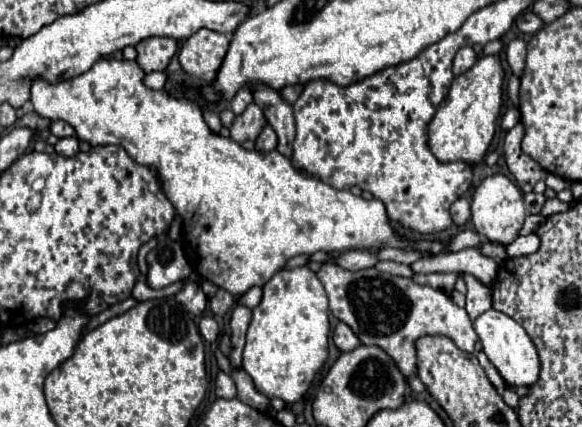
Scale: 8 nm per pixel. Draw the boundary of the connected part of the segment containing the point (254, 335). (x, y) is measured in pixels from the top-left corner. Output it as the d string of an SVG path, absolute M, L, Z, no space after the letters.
M309 267L281 269L269 279L263 287L263 299L253 309L253 317L247 329L247 343L243 351L243 369L251 375L255 389L267 397L279 397L285 403L297 403L309 389L313 377L323 367L327 359L327 341L329 341L329 313L327 313L327 295Z

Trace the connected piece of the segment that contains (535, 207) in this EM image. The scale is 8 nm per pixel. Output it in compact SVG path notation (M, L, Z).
M531 191L531 193L525 193L523 197L525 197L525 207L527 207L529 213L539 213L541 211L541 207L545 203L545 197L543 195Z

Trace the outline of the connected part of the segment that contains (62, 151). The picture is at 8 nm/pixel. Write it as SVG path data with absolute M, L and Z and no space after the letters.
M63 137L63 139L59 139L57 145L55 145L55 151L59 155L65 155L65 157L77 155L79 153L79 141L77 141L77 137Z

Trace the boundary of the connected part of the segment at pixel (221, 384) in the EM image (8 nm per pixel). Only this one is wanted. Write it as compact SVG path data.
M223 371L217 373L215 393L217 393L217 397L223 397L223 399L233 399L233 397L237 397L237 387L235 387L233 379L227 377L227 373L223 373Z

